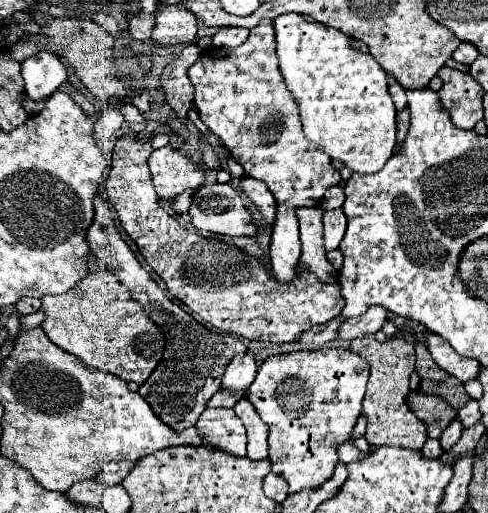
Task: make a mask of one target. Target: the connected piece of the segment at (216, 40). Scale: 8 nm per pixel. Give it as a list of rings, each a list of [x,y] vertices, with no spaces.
[[[221,28],[213,36],[213,48],[237,48],[249,36],[247,28]]]

